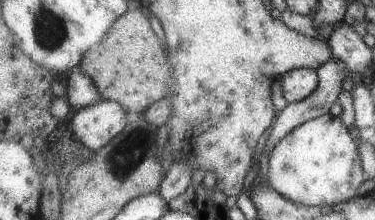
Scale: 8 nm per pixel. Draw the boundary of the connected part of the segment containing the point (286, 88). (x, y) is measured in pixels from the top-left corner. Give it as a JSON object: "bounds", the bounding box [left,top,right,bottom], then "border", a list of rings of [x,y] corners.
{"bounds":[282,68,320,103],"border":[[[297,68],[282,78],[283,92],[289,103],[299,103],[313,95],[320,86],[320,73],[315,68]]]}

